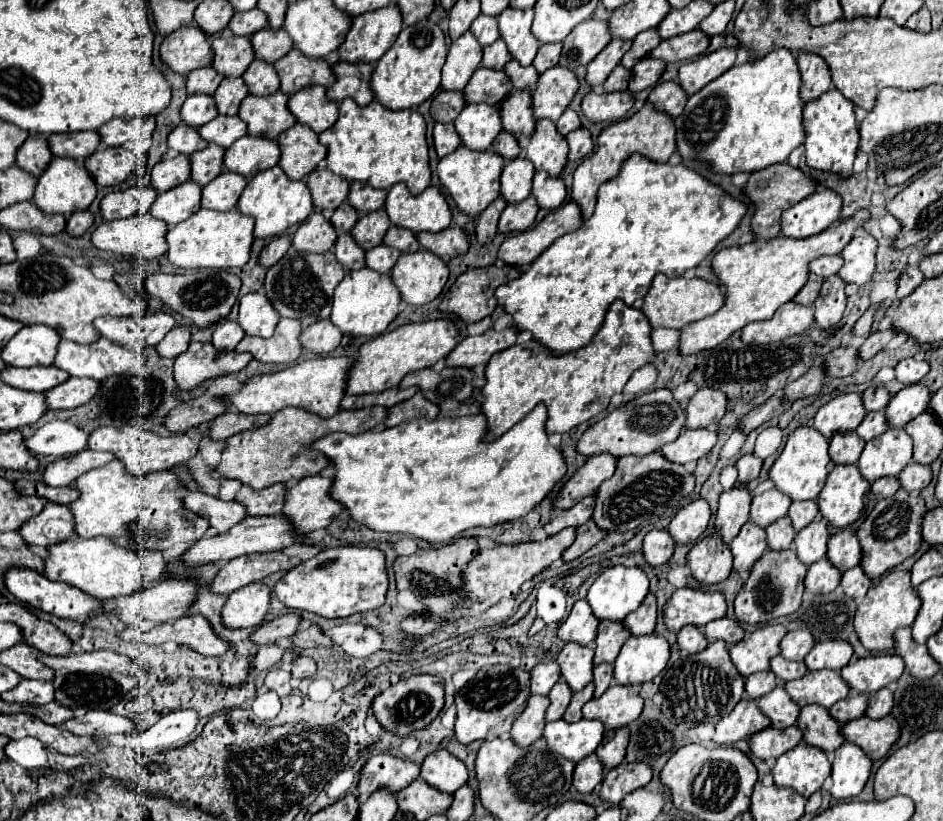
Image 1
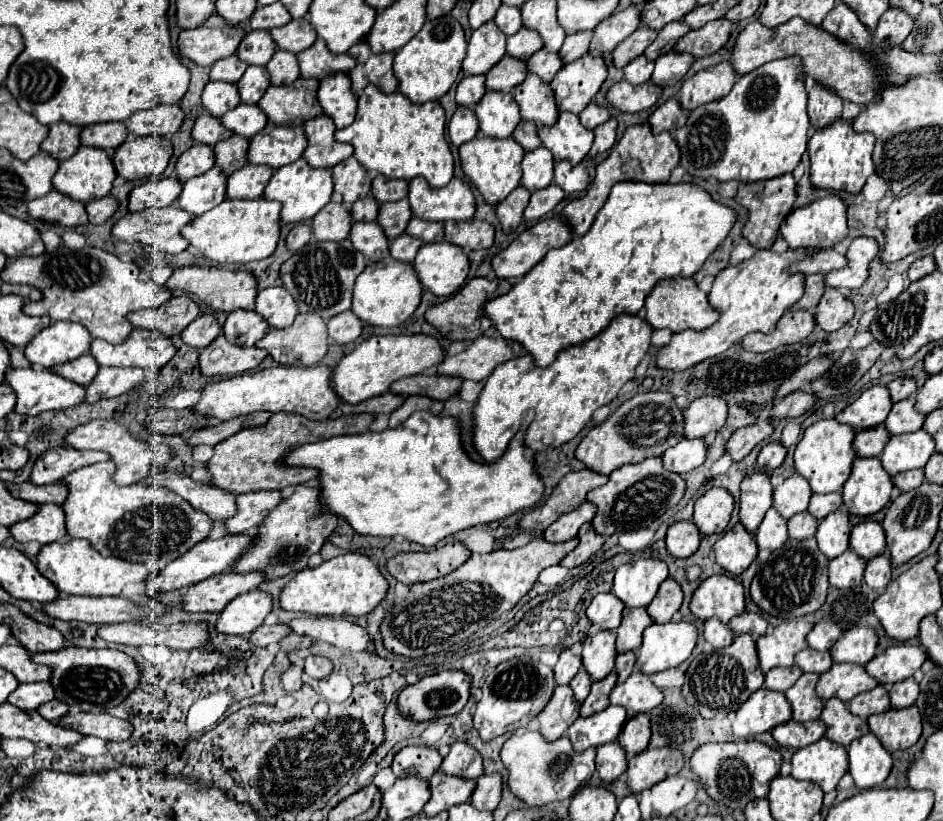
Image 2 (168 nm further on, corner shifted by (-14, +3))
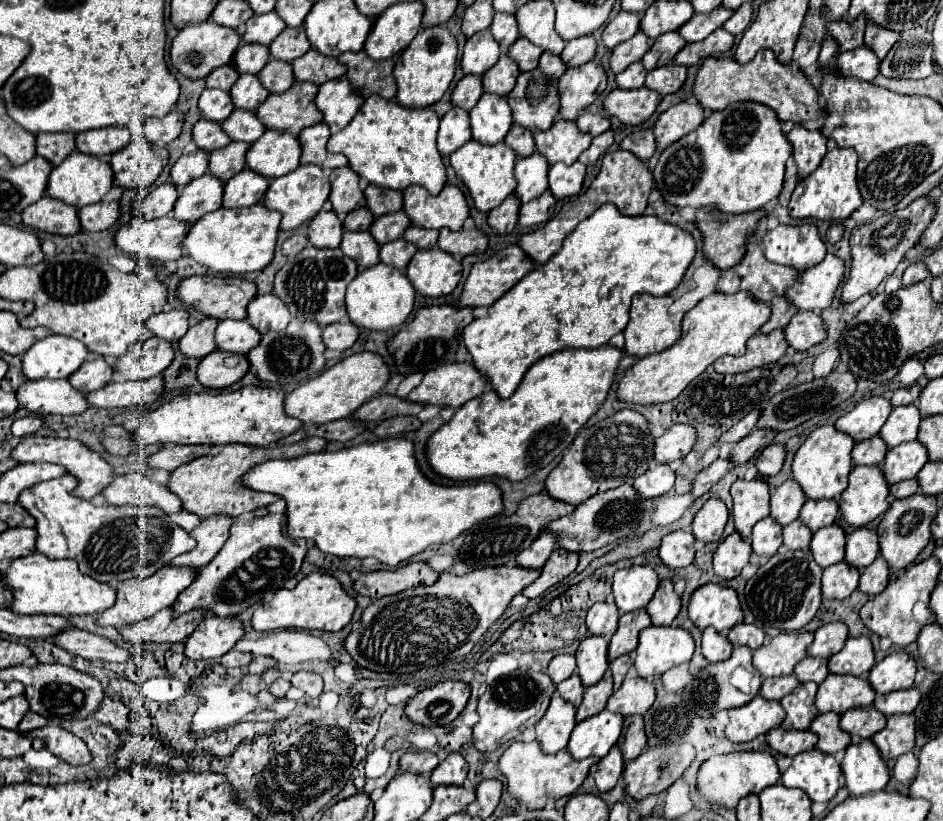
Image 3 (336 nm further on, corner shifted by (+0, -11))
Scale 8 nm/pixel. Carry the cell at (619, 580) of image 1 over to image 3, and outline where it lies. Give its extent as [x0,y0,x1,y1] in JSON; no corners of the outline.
[612,564,660,614]

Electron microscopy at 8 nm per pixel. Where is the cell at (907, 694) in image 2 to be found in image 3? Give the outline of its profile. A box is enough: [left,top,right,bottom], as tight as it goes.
[874,688,920,716]

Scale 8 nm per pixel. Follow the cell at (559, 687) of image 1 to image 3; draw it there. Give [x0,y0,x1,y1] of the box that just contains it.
[558,672,584,706]

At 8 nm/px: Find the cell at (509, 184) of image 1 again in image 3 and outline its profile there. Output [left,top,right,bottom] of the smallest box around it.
[514,152,550,202]

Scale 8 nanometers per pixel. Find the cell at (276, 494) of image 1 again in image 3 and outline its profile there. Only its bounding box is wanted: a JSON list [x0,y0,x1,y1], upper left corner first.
[172,516,234,568]

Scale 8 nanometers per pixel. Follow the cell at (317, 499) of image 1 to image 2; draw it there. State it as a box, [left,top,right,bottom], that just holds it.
[230,484,336,580]

